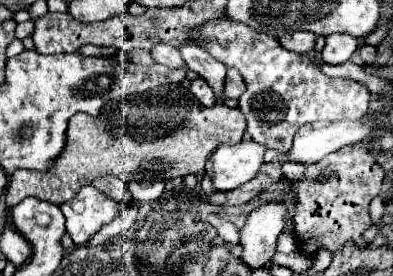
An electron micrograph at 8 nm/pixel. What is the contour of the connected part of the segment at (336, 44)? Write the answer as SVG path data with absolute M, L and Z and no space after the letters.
M332 34L326 38L326 46L320 52L320 56L326 64L340 64L350 60L356 48L358 48L356 38L350 38L348 34Z

